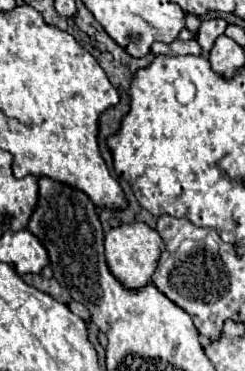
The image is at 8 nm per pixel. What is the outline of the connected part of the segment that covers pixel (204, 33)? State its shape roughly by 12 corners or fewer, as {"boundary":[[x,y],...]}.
{"boundary":[[223,19],[201,23],[197,43],[203,57],[209,55],[213,43],[227,29]]}

